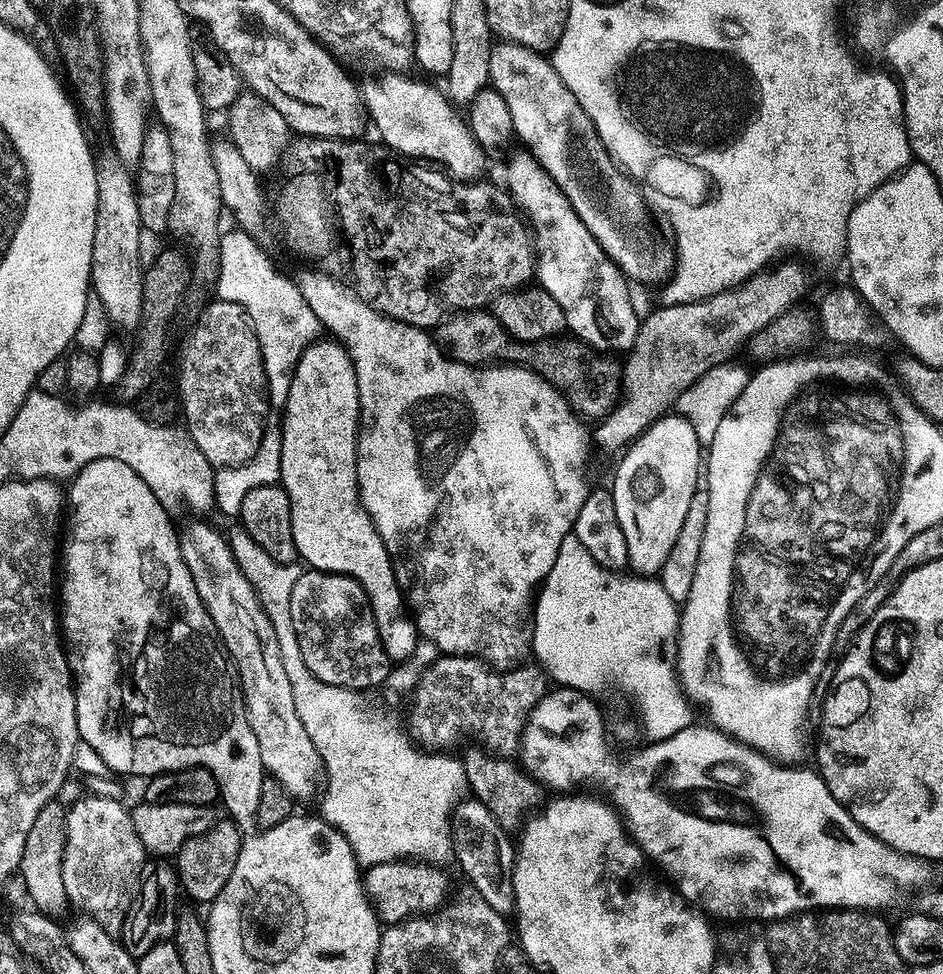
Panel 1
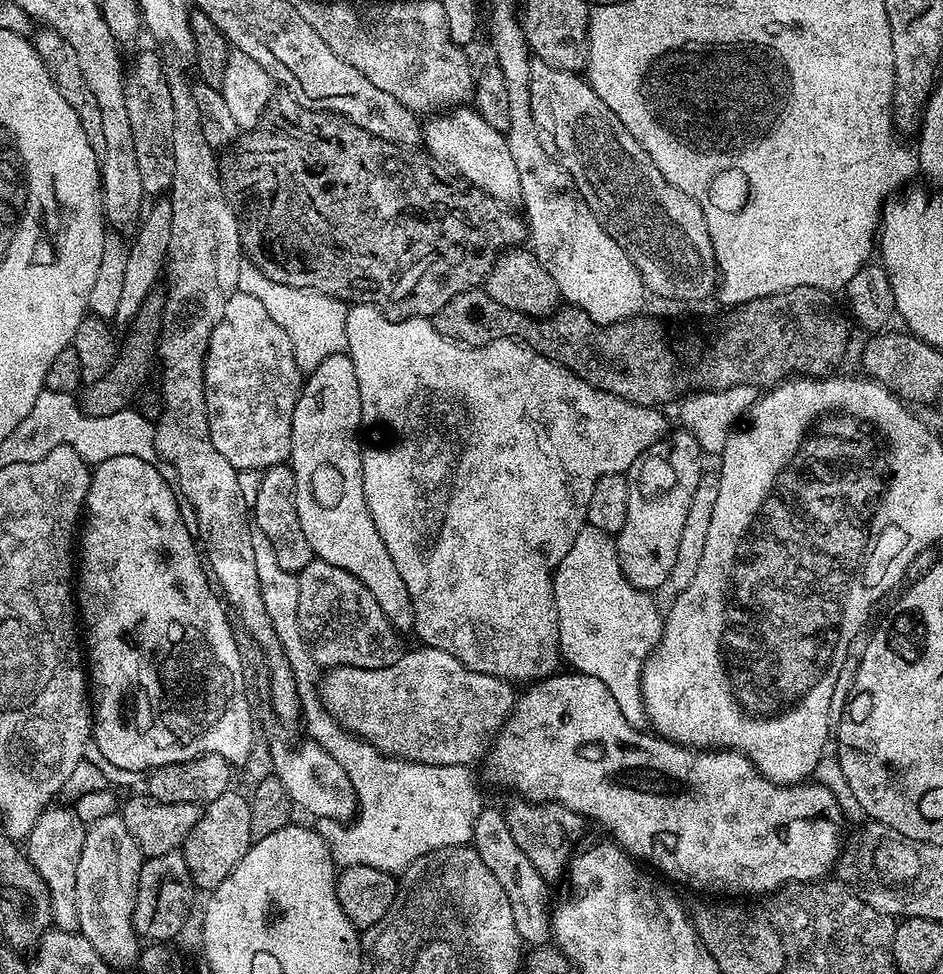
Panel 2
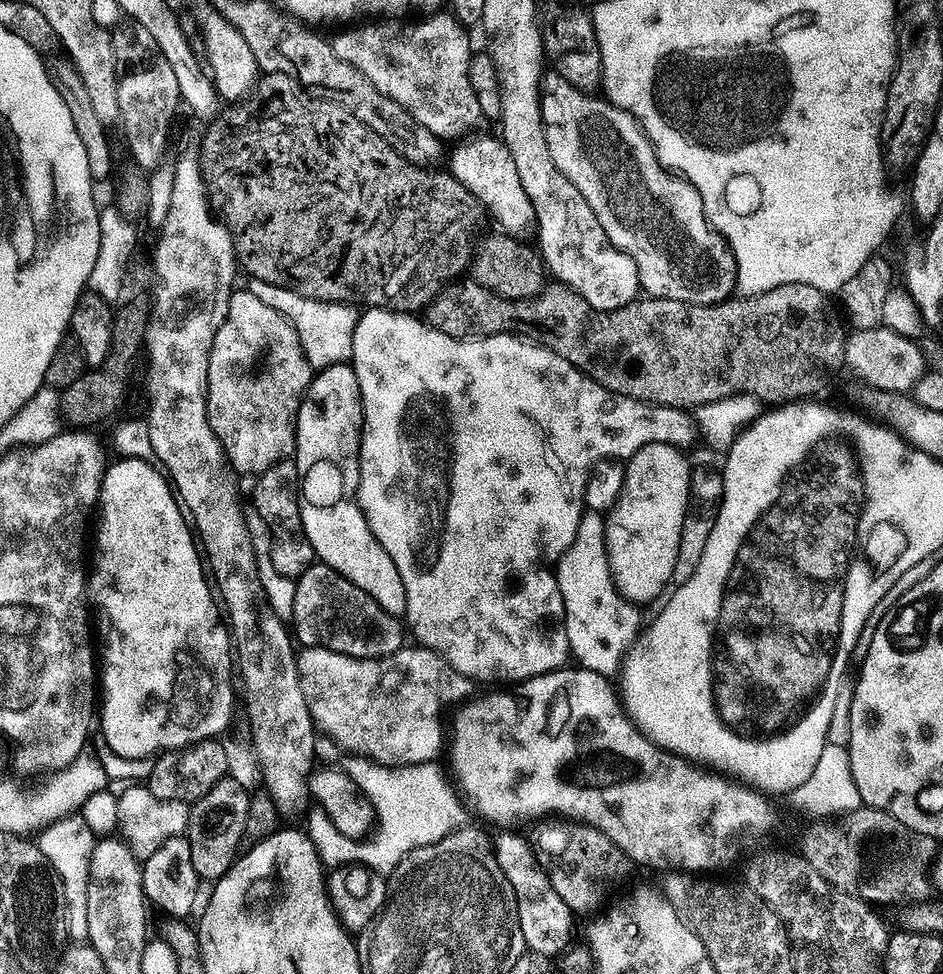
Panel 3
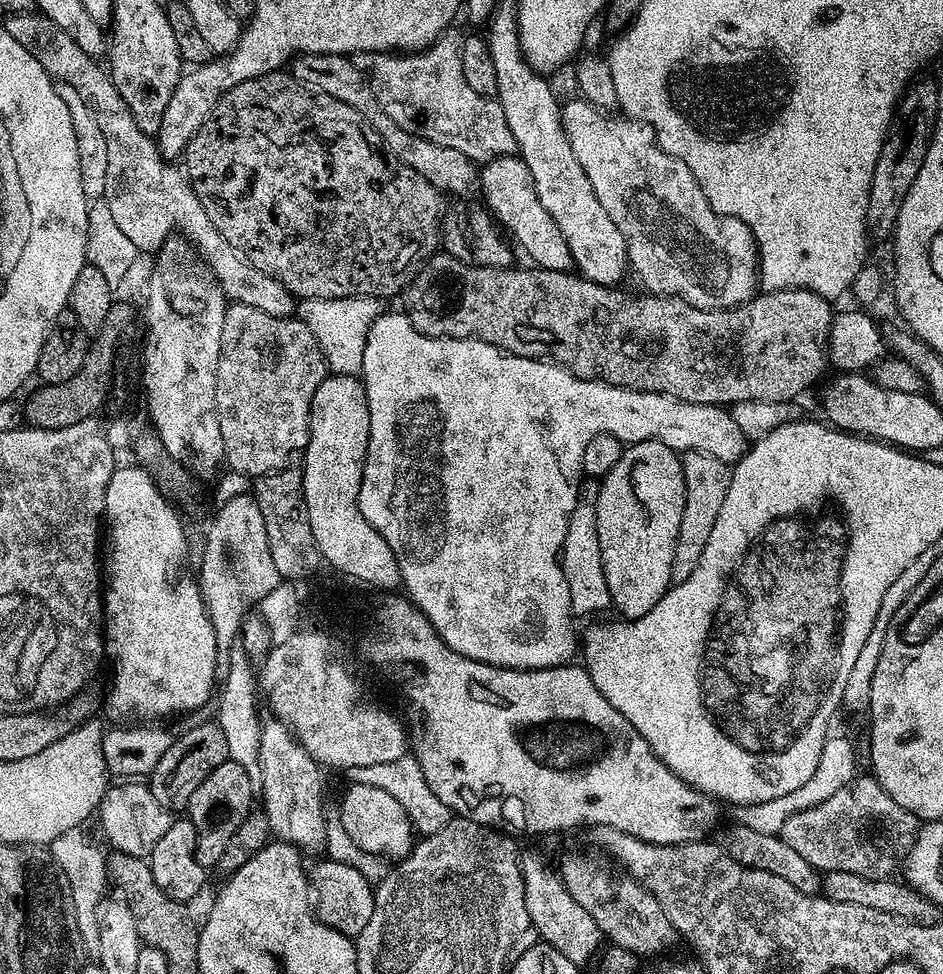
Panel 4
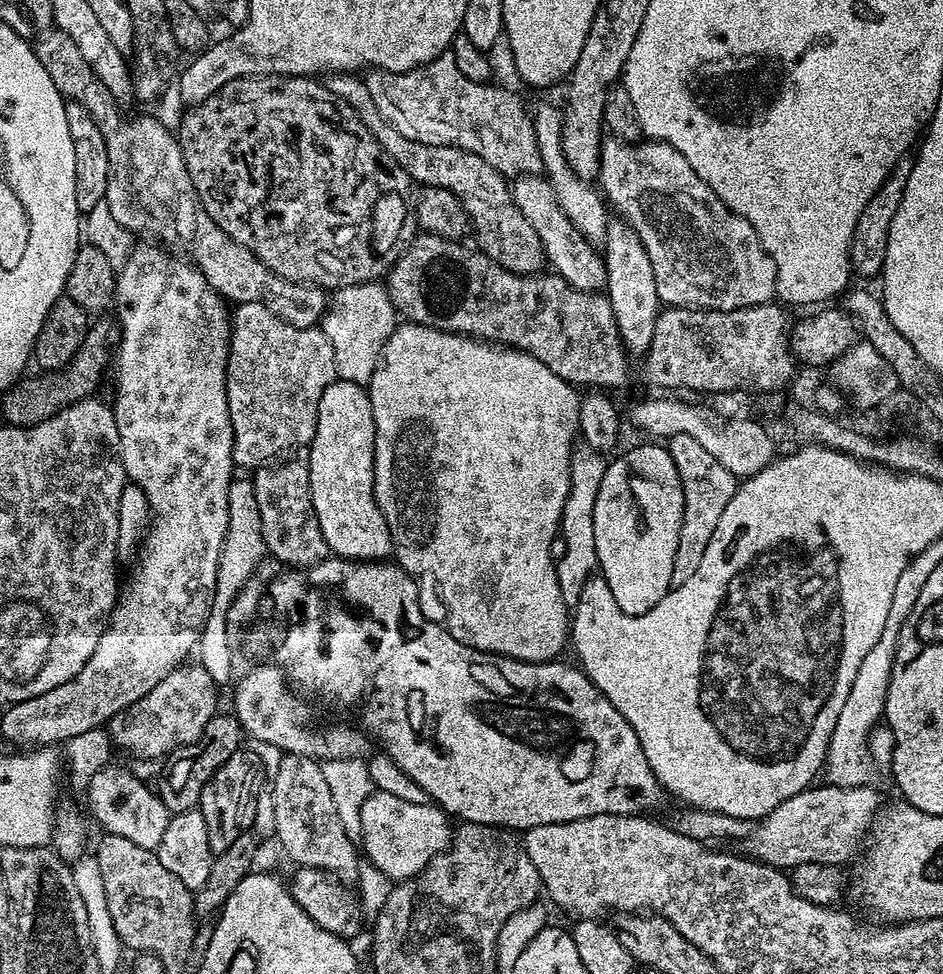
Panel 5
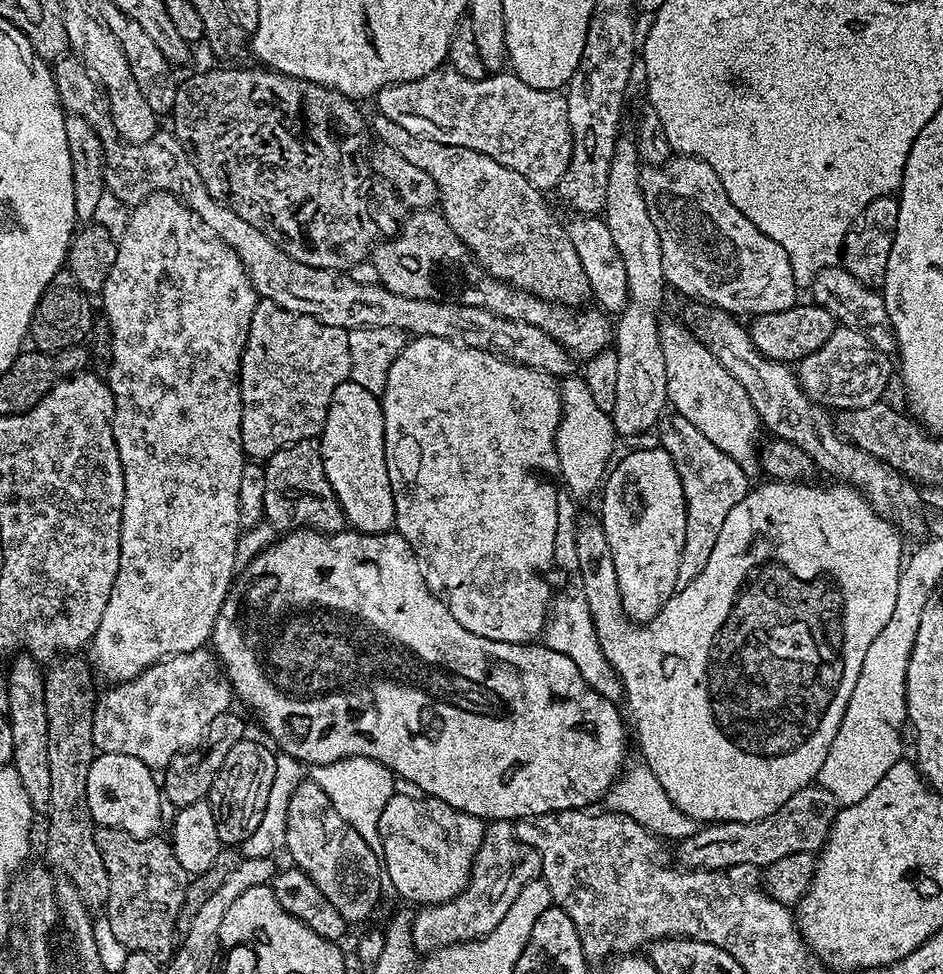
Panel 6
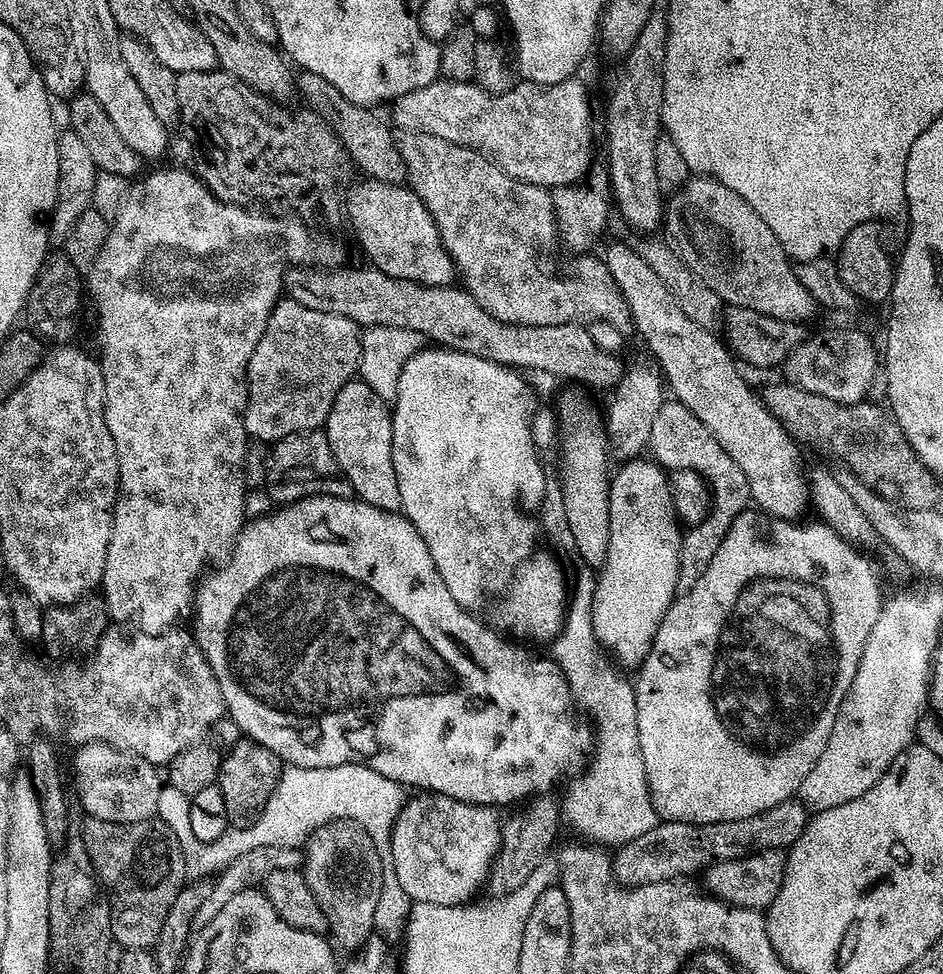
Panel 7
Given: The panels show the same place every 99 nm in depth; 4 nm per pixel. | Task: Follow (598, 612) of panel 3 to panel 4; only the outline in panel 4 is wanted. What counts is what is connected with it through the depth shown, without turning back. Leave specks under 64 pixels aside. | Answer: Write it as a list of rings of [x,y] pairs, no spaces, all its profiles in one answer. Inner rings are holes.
[[[592,478],[585,479],[580,489],[581,501],[574,506],[570,514],[570,522],[566,526],[560,569],[566,574],[566,586],[570,586],[570,602],[576,610],[604,607],[607,609],[612,602],[606,586],[606,574],[602,566],[600,543],[596,533],[596,506],[593,502],[598,498],[599,493],[599,483]]]

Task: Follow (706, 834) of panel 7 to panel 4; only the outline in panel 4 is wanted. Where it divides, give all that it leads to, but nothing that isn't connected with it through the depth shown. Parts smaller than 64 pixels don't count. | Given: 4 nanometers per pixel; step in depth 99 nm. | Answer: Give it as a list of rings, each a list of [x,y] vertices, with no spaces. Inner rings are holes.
[[[857,775],[848,784],[842,787],[830,798],[826,798],[820,805],[804,809],[800,813],[788,818],[782,826],[779,837],[784,840],[786,846],[797,851],[805,859],[812,870],[821,873],[834,870],[846,870],[846,874],[862,874],[862,878],[882,880],[893,875],[898,865],[916,840],[916,833],[922,827],[921,821],[913,814],[907,812],[871,775]]]

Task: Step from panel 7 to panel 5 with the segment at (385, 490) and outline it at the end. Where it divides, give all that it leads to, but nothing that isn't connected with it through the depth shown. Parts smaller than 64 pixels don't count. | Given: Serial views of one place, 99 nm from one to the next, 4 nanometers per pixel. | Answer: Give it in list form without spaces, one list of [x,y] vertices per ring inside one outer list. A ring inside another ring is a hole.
[[[337,378],[322,394],[322,402],[318,402],[318,426],[312,439],[312,443],[307,445],[306,459],[310,470],[310,494],[312,495],[312,505],[314,514],[318,518],[318,526],[322,530],[322,538],[328,544],[328,551],[333,557],[345,560],[371,560],[373,562],[384,562],[393,555],[392,539],[390,538],[390,526],[386,526],[386,518],[382,518],[382,510],[376,504],[374,498],[374,414],[370,406],[370,398],[367,391],[359,384],[351,384],[345,380]]]

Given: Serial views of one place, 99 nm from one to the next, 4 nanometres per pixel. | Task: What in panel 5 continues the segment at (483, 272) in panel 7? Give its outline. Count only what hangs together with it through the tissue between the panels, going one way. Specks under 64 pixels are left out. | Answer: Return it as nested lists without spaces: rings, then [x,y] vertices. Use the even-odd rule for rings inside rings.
[[[333,72],[322,80],[326,90],[337,96],[374,134],[374,138],[384,147],[384,155],[393,164],[402,166],[417,185],[429,188],[445,188],[460,199],[468,215],[471,231],[476,232],[475,247],[489,256],[498,266],[523,276],[531,276],[545,267],[546,261],[542,242],[538,234],[534,234],[534,226],[522,218],[522,210],[512,200],[512,189],[503,172],[498,171],[490,162],[478,158],[478,154],[470,154],[454,146],[430,146],[426,142],[418,142],[406,138],[378,114],[378,106],[374,106],[374,98],[370,98],[370,90],[366,90],[366,82],[359,75],[350,72]]]

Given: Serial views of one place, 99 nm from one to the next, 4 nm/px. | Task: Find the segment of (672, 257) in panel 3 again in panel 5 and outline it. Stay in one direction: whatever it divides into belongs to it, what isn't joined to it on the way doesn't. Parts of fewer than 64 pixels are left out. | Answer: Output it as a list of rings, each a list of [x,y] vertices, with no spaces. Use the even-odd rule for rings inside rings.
[[[605,139],[600,145],[598,184],[607,203],[620,211],[617,213],[628,221],[634,234],[638,234],[642,246],[646,246],[650,266],[654,266],[654,282],[658,286],[661,305],[713,308],[725,312],[766,304],[776,296],[776,263],[760,245],[754,226],[750,226],[746,218],[730,211],[718,194],[714,194],[714,190],[710,190],[710,186],[706,186],[698,174],[694,174],[694,166],[690,166],[690,162],[686,162],[686,158],[682,158],[674,146],[663,142]]]

